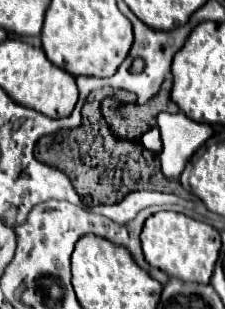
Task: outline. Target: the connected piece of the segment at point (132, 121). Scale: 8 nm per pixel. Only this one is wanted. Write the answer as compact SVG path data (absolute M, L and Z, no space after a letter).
M167 77L159 93L151 101L147 101L147 105L127 105L127 103L119 105L119 101L115 99L105 99L101 103L101 111L109 127L113 129L113 135L119 139L139 141L143 133L157 127L157 115L161 111L177 113L179 107L169 97L171 85L173 85L171 77Z

